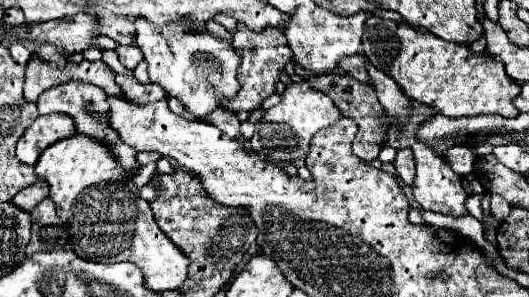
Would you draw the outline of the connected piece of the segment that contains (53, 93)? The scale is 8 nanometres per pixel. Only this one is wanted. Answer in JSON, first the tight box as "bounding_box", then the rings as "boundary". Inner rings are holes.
{"bounding_box":[37,81,137,175],"boundary":[[[67,81],[67,83],[55,85],[55,87],[47,89],[47,91],[43,91],[41,97],[37,99],[37,107],[39,107],[41,115],[47,115],[47,113],[65,113],[65,115],[71,115],[75,119],[77,131],[83,131],[87,135],[95,135],[99,139],[109,141],[109,145],[113,149],[113,155],[125,165],[127,173],[131,175],[131,169],[137,163],[137,159],[135,159],[137,151],[129,149],[129,145],[121,143],[121,139],[113,133],[113,129],[109,129],[109,125],[105,125],[105,119],[101,119],[107,113],[107,101],[105,101],[105,97],[107,97],[105,91],[99,89],[97,85],[91,85],[91,83],[85,83],[85,81]]]}

